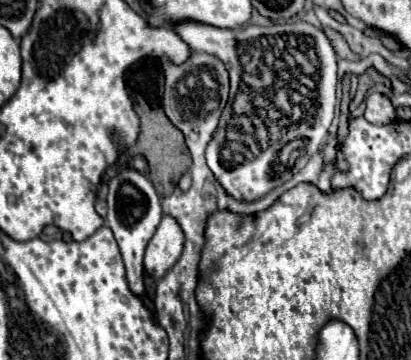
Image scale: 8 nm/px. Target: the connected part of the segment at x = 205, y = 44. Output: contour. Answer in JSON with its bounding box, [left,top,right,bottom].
[170,20,242,110]

